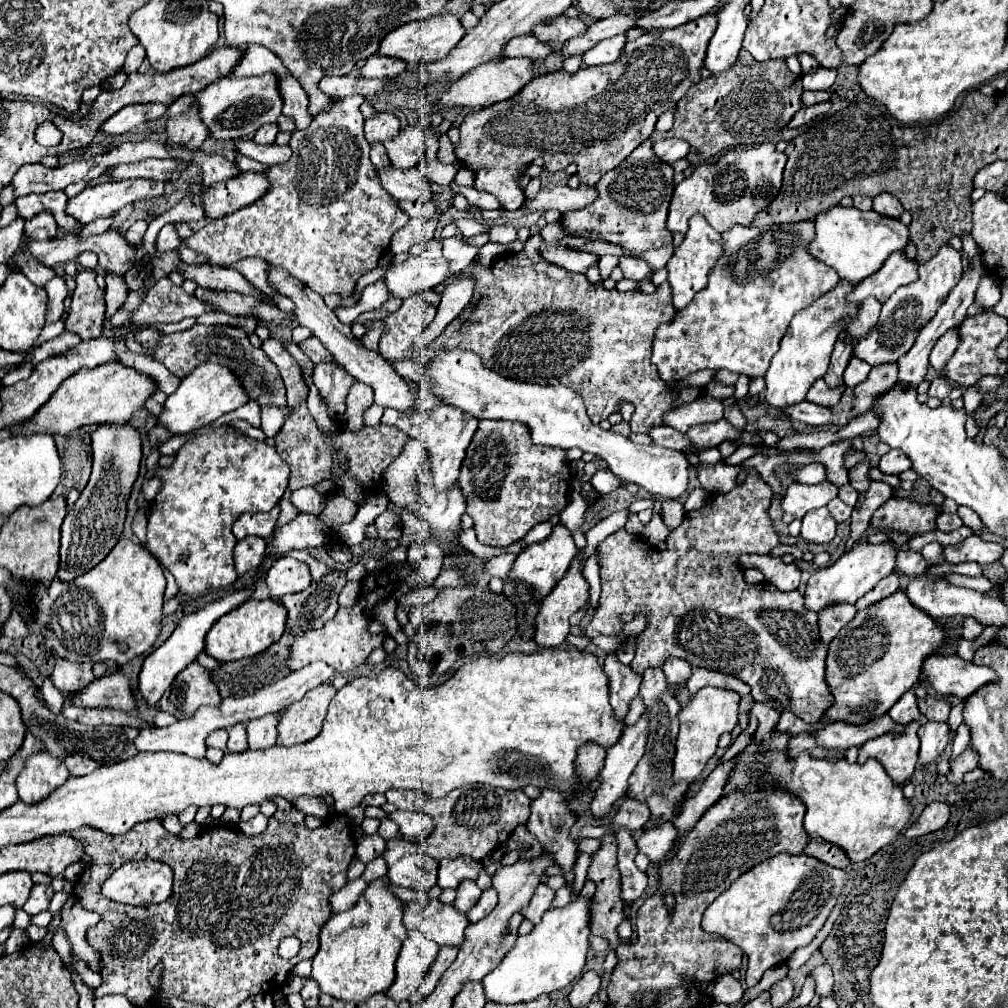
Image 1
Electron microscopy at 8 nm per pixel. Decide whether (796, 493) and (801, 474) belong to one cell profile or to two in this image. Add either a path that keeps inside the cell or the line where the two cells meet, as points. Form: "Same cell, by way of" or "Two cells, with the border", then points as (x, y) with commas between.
Two cells, with the border (797, 482), (801, 482), (802, 484), (808, 484), (809, 486), (812, 486), (815, 484), (820, 484), (821, 482), (824, 482), (828, 479)

